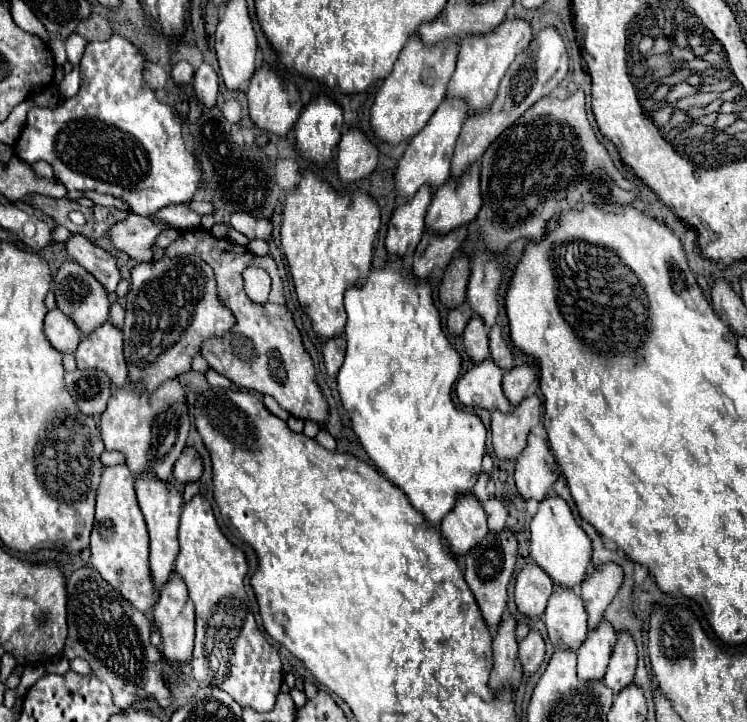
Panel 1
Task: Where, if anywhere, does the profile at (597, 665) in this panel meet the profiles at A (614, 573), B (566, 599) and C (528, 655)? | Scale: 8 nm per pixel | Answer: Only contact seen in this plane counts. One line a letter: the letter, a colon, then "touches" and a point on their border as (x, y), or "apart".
A: touches (596, 625)
B: touches (583, 640)
C: apart

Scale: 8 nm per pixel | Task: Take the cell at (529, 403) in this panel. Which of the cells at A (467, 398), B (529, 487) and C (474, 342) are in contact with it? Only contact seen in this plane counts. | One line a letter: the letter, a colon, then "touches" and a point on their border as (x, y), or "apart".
A: touches (501, 410)
B: touches (524, 445)
C: apart

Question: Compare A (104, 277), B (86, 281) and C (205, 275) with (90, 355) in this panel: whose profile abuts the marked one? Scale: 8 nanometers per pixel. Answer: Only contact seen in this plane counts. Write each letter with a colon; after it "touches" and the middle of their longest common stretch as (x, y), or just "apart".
A: apart
B: touches (96, 327)
C: touches (124, 355)

